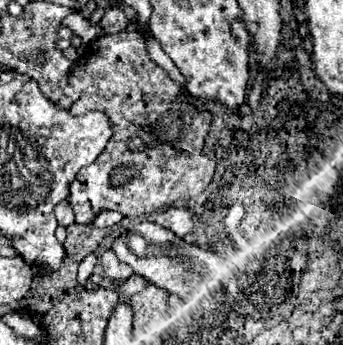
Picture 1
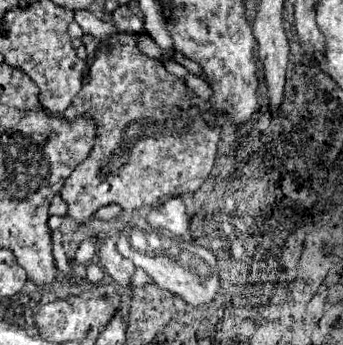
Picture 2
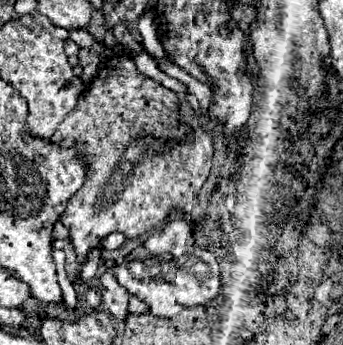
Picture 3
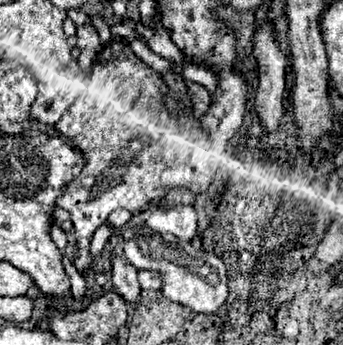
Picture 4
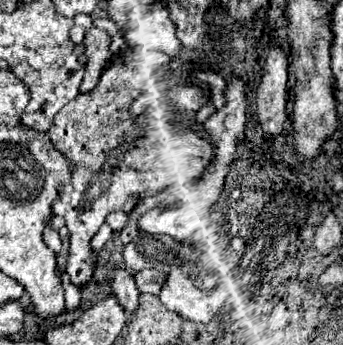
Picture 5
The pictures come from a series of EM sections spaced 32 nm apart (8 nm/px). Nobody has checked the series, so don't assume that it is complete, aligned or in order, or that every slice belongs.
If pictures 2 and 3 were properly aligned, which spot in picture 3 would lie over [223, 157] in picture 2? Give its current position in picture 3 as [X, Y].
[220, 156]

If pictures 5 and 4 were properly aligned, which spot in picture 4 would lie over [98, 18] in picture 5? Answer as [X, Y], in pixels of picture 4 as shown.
[86, 10]

